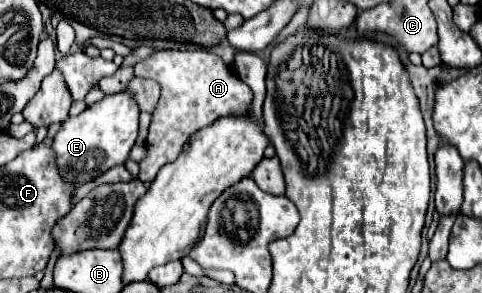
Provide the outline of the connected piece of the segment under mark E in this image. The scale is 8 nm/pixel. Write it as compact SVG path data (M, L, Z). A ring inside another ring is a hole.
M127 92L105 96L101 102L95 102L79 116L69 116L61 130L53 138L53 152L59 174L63 182L81 186L97 176L105 174L109 168L123 164L129 158L131 146L135 144L139 128L139 108Z

